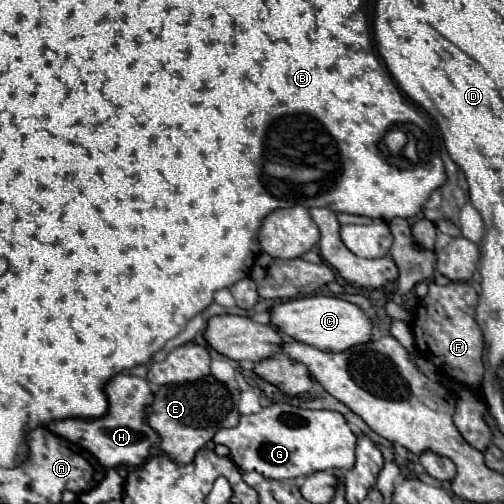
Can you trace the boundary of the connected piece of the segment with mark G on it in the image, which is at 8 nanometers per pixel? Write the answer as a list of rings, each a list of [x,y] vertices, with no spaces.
[[[274,403],[260,413],[242,415],[236,427],[214,435],[214,443],[230,449],[230,459],[242,471],[256,471],[268,479],[296,479],[314,471],[352,469],[356,453],[356,433],[338,411],[310,411],[290,403]]]

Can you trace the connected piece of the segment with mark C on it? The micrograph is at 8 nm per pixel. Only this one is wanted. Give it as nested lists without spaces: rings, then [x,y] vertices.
[[[314,295],[290,299],[270,309],[270,323],[280,327],[282,335],[288,335],[300,343],[308,343],[322,351],[346,351],[352,345],[366,343],[372,333],[372,321],[350,301],[333,295]]]

